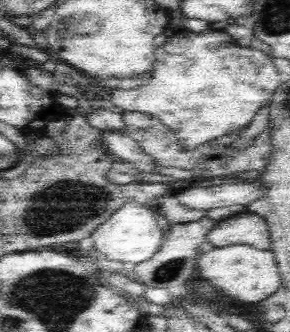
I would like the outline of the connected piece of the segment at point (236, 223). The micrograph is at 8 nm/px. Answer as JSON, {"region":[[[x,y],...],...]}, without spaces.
{"region":[[[241,214],[221,221],[209,236],[208,242],[223,248],[235,244],[245,244],[253,248],[270,250],[270,231],[266,221],[255,214]]]}

